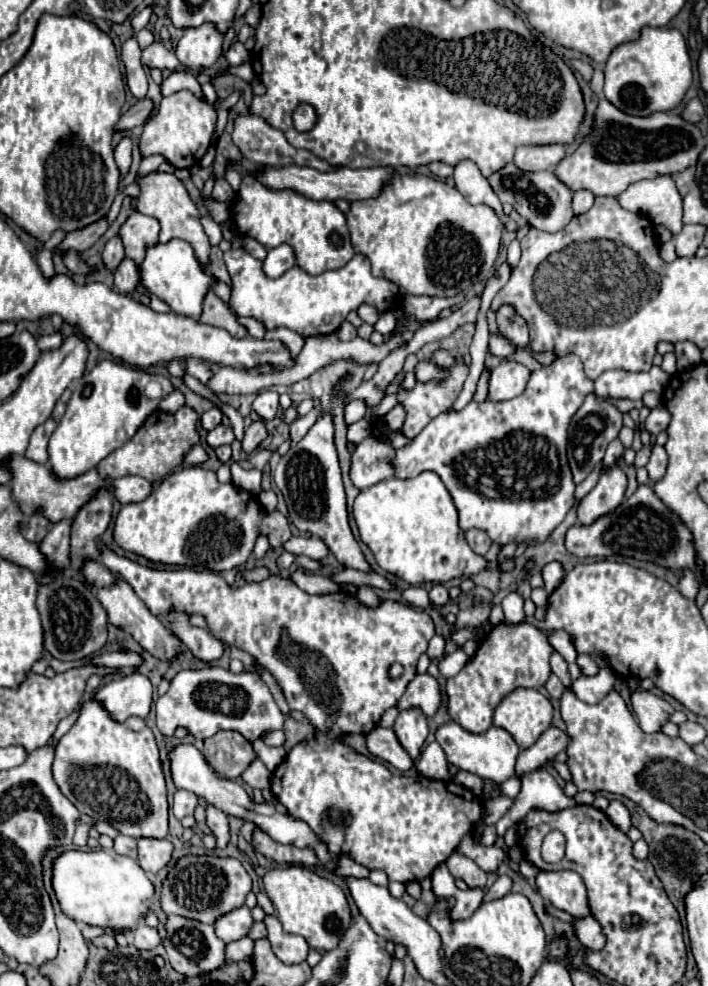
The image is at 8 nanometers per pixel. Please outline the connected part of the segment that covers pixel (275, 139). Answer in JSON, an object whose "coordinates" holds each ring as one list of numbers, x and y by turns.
{"coordinates":[[251,114,237,116,237,120,235,120,235,130,233,130,233,142,239,146,239,150,243,152,245,158,249,158,251,162,261,164,261,166,291,166,291,164,295,164,295,166,309,166,309,168,315,168,315,170,319,170,319,172,331,172,331,170,335,170,335,166,327,164,323,158,315,156,313,152,309,152,309,150,299,150,299,148,291,146,291,144,285,140,283,132,279,132,279,130,273,128,273,126,269,126,269,124,267,124,263,118,259,118,259,116,251,116]]}

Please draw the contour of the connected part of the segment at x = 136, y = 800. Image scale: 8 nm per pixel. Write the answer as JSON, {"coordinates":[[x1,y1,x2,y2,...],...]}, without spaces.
{"coordinates":[[93,700,83,702,77,722,65,736,61,736,57,744,53,760,53,778,61,792,77,806,79,812,89,814,95,820,105,820,115,830,131,838,165,838,167,836,165,776,161,772,153,732,144,721,139,717,131,717,123,723,117,723,109,718,107,710,101,704]]}

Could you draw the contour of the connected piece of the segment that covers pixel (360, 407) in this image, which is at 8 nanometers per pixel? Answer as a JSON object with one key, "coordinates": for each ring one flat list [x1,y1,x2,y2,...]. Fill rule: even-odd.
{"coordinates":[[351,400,347,404,347,408,345,408,345,420,347,420,347,424,353,424,353,422,361,420,365,416,365,412,367,412,367,404,365,402]]}

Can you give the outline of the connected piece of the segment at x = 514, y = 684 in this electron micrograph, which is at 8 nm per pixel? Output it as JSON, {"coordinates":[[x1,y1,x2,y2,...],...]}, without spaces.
{"coordinates":[[527,622,493,626,491,632,479,642,475,654,463,670,445,684,445,706,449,718,471,734,485,734,493,724,493,710,505,696,509,696,515,688,539,690,547,682,551,674,551,654,553,646,547,642,547,636]]}

